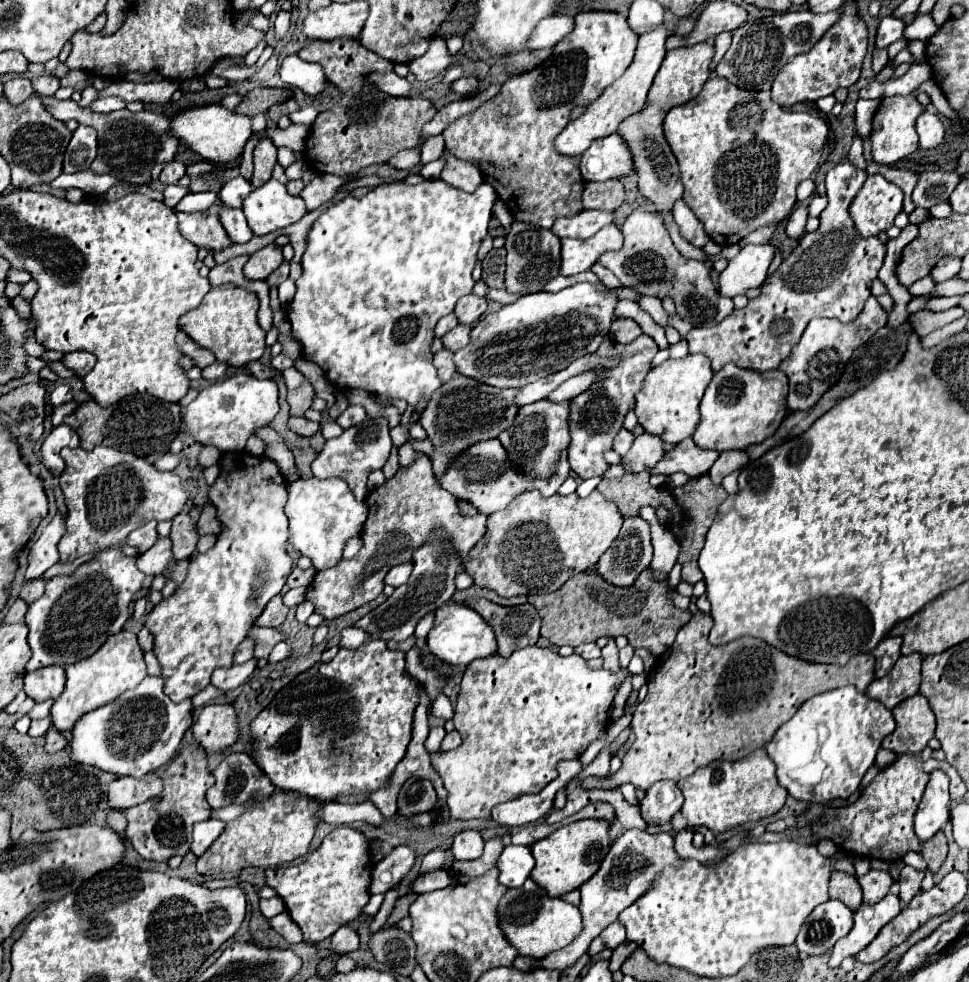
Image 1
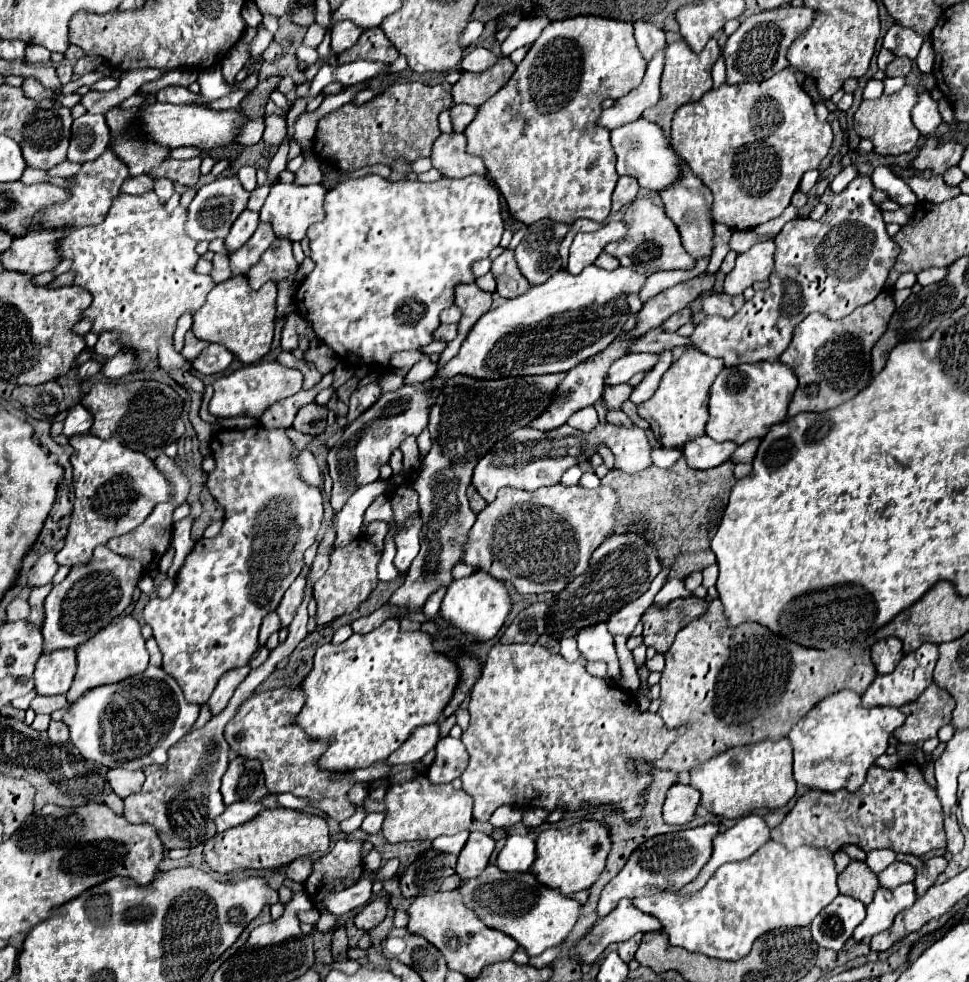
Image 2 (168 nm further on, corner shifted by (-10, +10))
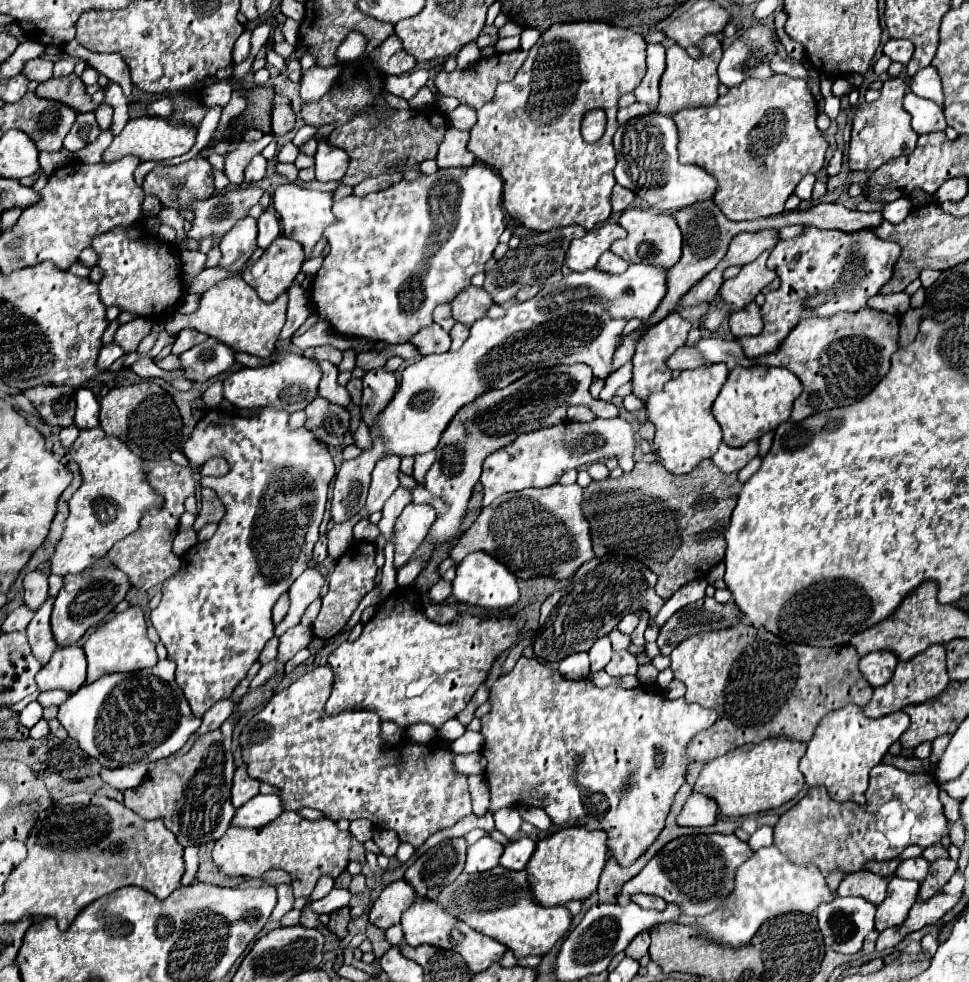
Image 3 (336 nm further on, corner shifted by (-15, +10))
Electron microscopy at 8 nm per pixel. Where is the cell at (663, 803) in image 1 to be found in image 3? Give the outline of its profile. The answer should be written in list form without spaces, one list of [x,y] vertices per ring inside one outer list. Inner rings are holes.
[[[694,792],[686,800],[686,804],[678,816],[678,826],[698,826],[698,828],[712,826],[716,822],[716,816],[718,816],[716,800]]]

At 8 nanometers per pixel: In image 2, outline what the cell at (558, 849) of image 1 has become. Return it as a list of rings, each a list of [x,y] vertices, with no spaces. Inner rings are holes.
[[[581,820],[567,828],[543,830],[537,834],[537,858],[531,866],[531,872],[559,892],[571,896],[577,890],[589,888],[605,868],[605,858],[611,850],[611,834],[605,824],[599,820]]]

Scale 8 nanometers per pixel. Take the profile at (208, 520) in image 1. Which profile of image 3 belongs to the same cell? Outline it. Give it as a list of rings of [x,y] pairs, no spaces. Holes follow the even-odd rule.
[[[202,488],[202,506],[200,506],[200,512],[196,516],[196,522],[194,522],[194,530],[198,532],[204,524],[208,522],[220,522],[222,516],[224,516],[224,506],[222,502],[218,500],[216,492],[210,490],[210,488]]]

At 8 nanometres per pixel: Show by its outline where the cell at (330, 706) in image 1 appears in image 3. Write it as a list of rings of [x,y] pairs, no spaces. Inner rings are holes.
[[[398,586],[376,610],[374,618],[364,624],[364,630],[358,640],[342,642],[328,658],[328,664],[334,670],[334,690],[326,702],[326,712],[342,712],[348,708],[364,708],[382,716],[382,722],[390,720],[402,728],[408,728],[414,722],[426,722],[434,728],[440,728],[446,720],[454,718],[466,708],[474,692],[488,678],[488,672],[494,660],[518,642],[522,620],[516,618],[480,618],[470,614],[456,616],[450,624],[438,624],[428,620],[418,592],[412,586]]]

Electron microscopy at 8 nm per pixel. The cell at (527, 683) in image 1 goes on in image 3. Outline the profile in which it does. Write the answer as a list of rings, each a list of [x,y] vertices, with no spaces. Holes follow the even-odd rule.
[[[520,658],[512,672],[500,676],[490,690],[490,702],[492,702],[492,710],[486,716],[482,716],[482,736],[484,736],[482,754],[488,760],[486,778],[488,778],[490,794],[492,794],[490,812],[496,812],[498,808],[508,808],[508,806],[536,806],[550,814],[550,820],[554,826],[584,826],[588,830],[604,830],[608,836],[610,856],[620,866],[634,864],[652,846],[652,842],[658,838],[658,834],[664,830],[666,816],[672,808],[678,788],[684,784],[684,776],[686,776],[686,770],[690,764],[690,760],[686,758],[686,746],[698,732],[708,730],[716,722],[714,710],[706,710],[698,704],[686,702],[684,698],[668,700],[658,686],[640,684],[636,688],[622,688],[618,682],[612,682],[606,688],[598,688],[588,678],[584,678],[584,680],[562,678],[560,672],[552,672],[548,664],[542,664],[536,658]]]

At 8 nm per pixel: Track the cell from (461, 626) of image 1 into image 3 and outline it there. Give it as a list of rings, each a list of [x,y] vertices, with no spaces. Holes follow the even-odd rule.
[[[472,552],[462,562],[456,564],[456,578],[454,578],[454,598],[466,604],[482,606],[482,608],[508,608],[518,602],[518,582],[516,576],[494,556],[488,552]]]

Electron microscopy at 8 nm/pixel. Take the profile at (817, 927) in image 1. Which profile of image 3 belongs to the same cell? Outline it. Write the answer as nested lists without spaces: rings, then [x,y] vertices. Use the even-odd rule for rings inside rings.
[[[836,896],[816,908],[826,948],[840,954],[856,954],[870,930],[874,930],[876,906],[856,896]]]

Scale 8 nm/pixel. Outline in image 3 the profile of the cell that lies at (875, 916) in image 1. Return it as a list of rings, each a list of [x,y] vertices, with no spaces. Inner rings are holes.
[[[894,876],[888,882],[888,896],[876,908],[878,910],[876,912],[876,930],[878,932],[882,932],[890,926],[900,926],[906,920],[912,904],[918,898],[918,888],[920,888],[920,882],[904,880],[898,876]]]

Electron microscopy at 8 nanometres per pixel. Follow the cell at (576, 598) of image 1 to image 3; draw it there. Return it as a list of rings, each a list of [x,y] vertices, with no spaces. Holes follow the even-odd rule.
[[[702,598],[678,610],[662,628],[658,636],[660,654],[670,654],[680,642],[694,634],[726,630],[740,622],[742,612],[734,602],[718,604],[714,598]]]

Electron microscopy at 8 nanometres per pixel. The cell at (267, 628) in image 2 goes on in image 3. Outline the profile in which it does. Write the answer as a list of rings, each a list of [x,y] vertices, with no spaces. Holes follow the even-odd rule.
[[[282,594],[282,596],[278,598],[274,610],[272,610],[272,620],[274,620],[274,624],[280,624],[280,622],[282,622],[282,618],[284,618],[286,612],[288,612],[288,604],[290,604],[288,594]]]

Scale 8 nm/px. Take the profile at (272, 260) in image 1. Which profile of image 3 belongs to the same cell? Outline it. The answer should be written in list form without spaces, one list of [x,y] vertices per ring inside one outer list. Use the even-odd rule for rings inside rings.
[[[278,236],[260,260],[242,272],[246,284],[250,284],[264,302],[274,302],[294,282],[304,260],[304,250],[296,240]]]

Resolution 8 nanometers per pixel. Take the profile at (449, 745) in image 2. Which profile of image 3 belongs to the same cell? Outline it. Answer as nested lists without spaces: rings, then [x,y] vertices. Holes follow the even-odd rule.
[[[472,752],[472,754],[460,754],[454,760],[456,770],[462,774],[484,774],[486,770],[486,760],[480,752]]]

